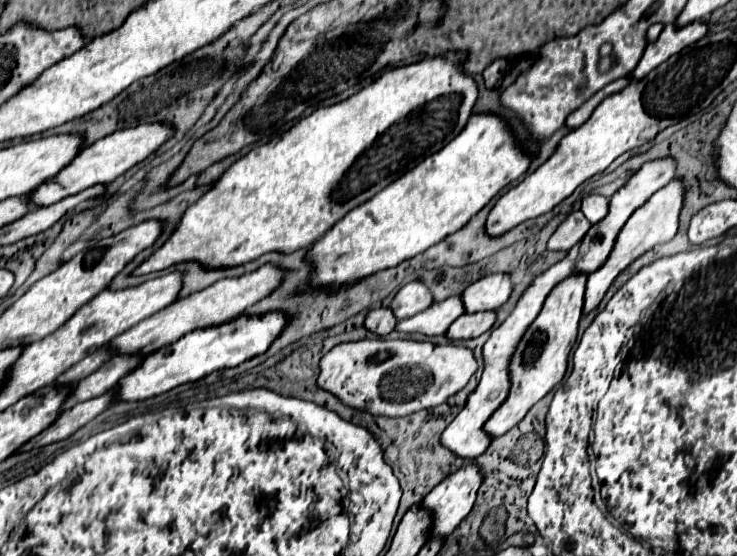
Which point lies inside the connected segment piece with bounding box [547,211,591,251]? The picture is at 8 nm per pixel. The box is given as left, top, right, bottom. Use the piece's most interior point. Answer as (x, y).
(572, 230)

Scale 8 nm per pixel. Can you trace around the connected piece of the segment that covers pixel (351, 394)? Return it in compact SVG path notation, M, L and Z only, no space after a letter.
M361 339L355 343L341 343L321 359L321 375L317 383L321 389L335 393L335 397L339 397L345 405L351 405L355 409L369 411L373 415L405 417L415 411L441 405L451 395L461 391L475 371L477 361L473 357L473 351L461 345L433 345L431 341L413 339Z

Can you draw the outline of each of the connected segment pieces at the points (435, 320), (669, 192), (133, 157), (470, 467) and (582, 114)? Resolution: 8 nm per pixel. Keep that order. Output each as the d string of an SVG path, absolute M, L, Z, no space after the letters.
M453 295L441 303L433 303L429 309L425 309L423 313L417 313L415 317L399 321L397 331L443 335L449 329L449 325L463 313L465 313L465 309L461 307L461 297Z
M677 179L677 181L671 181L669 185L665 185L663 189L659 189L643 207L639 207L625 223L625 227L621 229L617 241L615 241L615 247L611 251L611 255L607 257L607 261L597 269L597 273L591 273L589 279L587 279L587 291L585 291L585 307L583 307L583 313L589 313L593 311L599 301L603 299L603 295L607 293L609 285L615 281L615 277L629 265L633 263L637 257L641 257L645 251L649 251L651 247L655 245L661 245L661 243L667 243L675 237L677 233L677 223L679 223L679 211L683 207L683 183Z
M151 123L151 125L137 125L137 127L129 127L129 129L119 129L111 135L95 141L93 145L81 149L81 153L77 153L77 157L73 157L73 163L69 163L65 169L61 169L61 173L57 173L57 177L45 181L45 185L39 185L37 189L31 191L33 193L33 207L53 205L53 203L57 203L69 195L75 195L83 189L89 189L93 185L111 183L113 179L117 179L119 175L129 171L133 165L147 159L171 135L173 135L173 131L165 123Z
M467 463L461 469L447 475L425 499L423 507L433 511L431 535L447 537L471 511L477 491L481 487L483 473L477 463Z
M623 77L623 79L617 79L617 81L609 83L609 85L598 91L578 109L570 113L565 120L565 125L569 129L574 129L581 126L585 121L587 121L587 119L589 119L594 109L603 99L609 95L613 95L613 93L617 93L617 91L621 91L621 89L623 89L627 83L629 83L629 81L627 81L627 77Z

